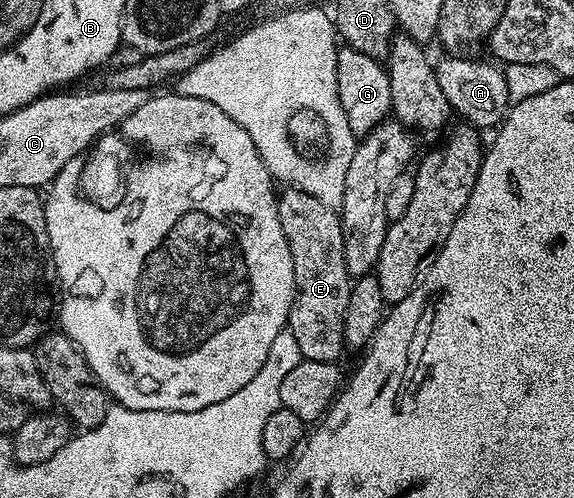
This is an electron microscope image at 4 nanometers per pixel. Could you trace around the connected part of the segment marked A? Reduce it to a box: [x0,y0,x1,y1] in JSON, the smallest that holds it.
[434,54,510,130]

